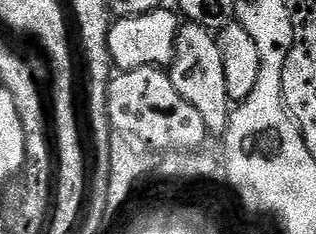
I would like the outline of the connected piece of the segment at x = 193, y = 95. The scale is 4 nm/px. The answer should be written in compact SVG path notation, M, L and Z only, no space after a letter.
M181 22L176 29L176 48L172 54L170 76L174 89L198 109L208 125L224 129L227 125L230 100L226 93L226 73L222 69L219 38L197 23Z

